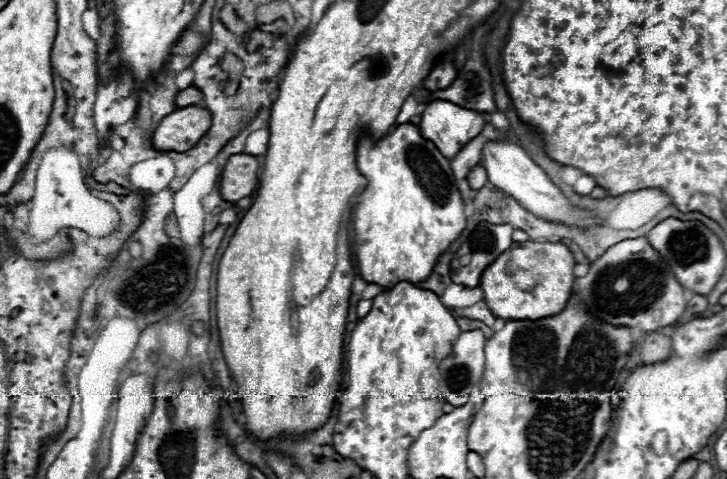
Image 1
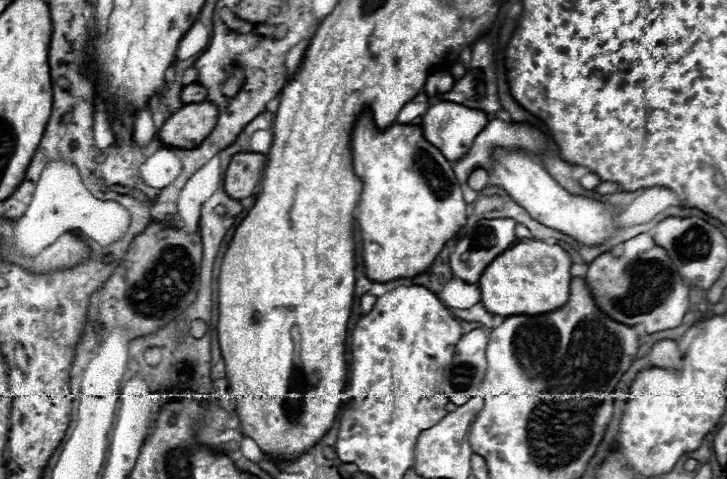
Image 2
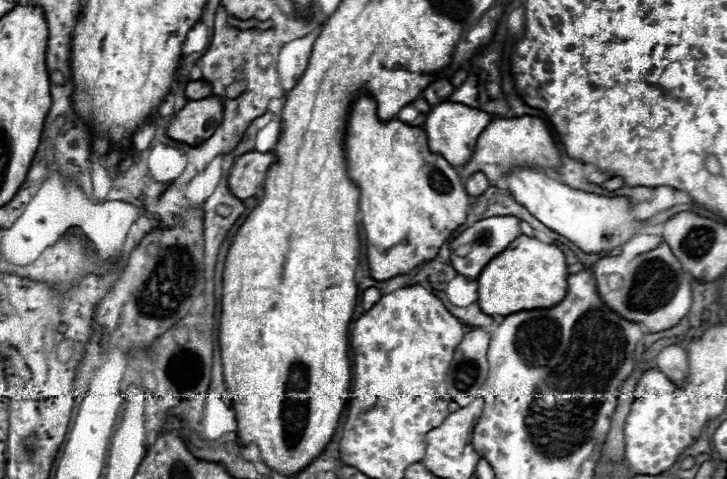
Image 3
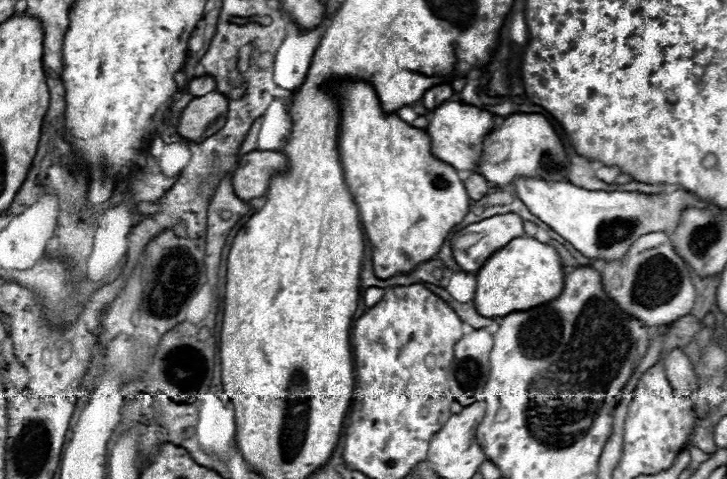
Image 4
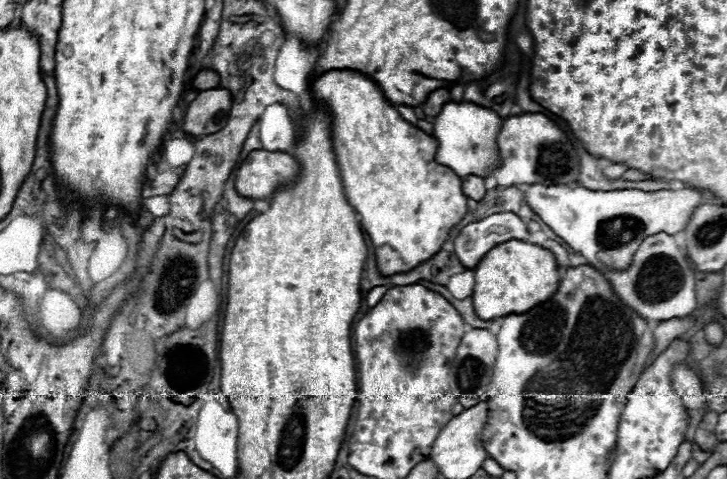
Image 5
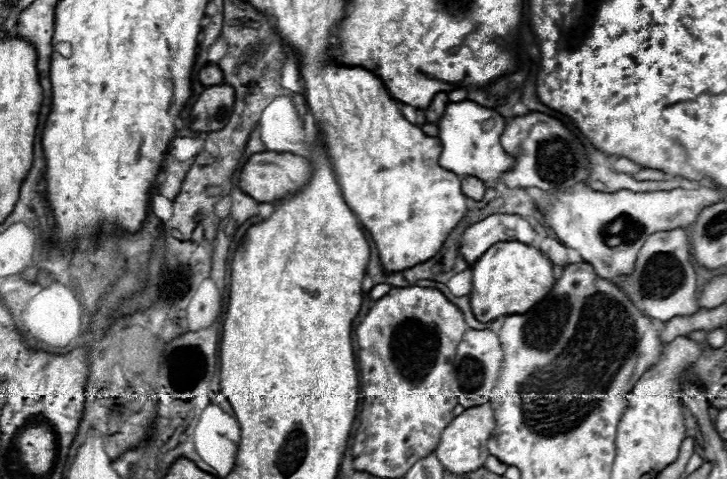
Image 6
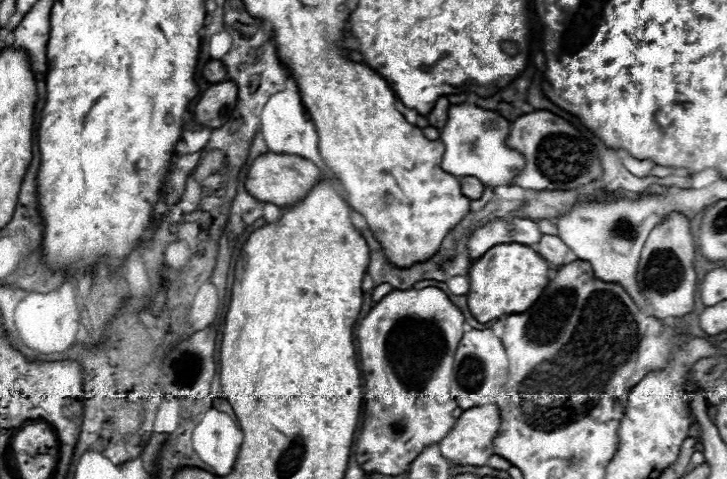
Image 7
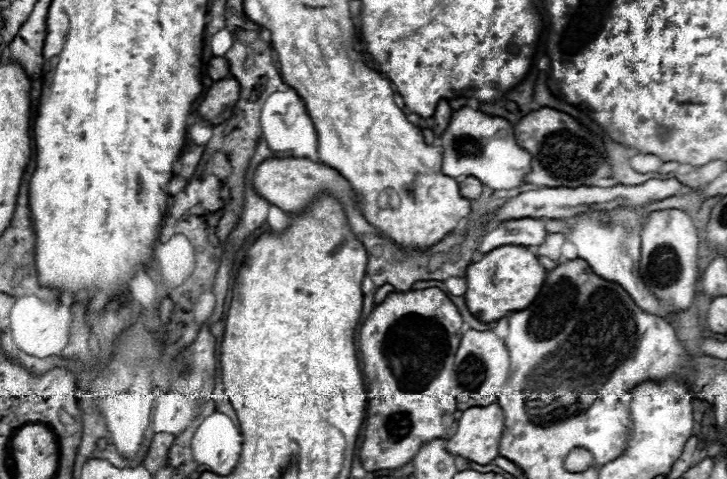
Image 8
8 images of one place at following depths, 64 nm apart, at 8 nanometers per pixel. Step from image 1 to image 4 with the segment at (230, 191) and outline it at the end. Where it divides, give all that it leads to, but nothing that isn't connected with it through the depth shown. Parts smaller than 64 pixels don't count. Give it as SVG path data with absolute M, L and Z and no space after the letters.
M252 150L240 158L234 170L232 186L238 198L252 200L268 192L270 178L276 172L288 170L288 158L282 152L260 152Z

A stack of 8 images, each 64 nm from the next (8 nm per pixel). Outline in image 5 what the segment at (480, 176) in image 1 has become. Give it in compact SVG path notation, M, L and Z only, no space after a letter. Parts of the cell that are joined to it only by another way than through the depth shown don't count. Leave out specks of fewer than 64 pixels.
M470 174L470 176L462 178L462 190L464 190L464 194L466 194L468 198L482 200L482 198L484 198L484 194L486 194L486 188L484 188L484 178L474 176L474 174Z

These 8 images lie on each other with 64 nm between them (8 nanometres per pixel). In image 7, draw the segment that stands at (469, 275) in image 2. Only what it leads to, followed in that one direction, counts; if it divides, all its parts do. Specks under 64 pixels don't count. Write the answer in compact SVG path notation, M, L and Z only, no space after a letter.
M510 218L510 220L492 220L490 224L478 228L472 238L468 240L470 258L480 258L496 244L510 244L518 242L524 246L538 244L542 232L538 222L530 218Z

